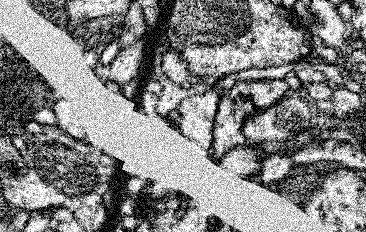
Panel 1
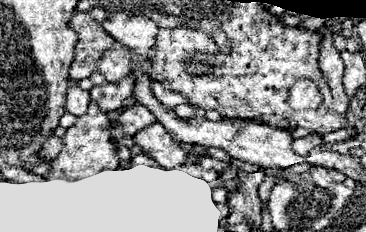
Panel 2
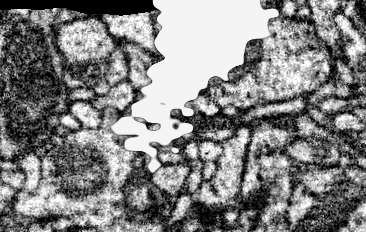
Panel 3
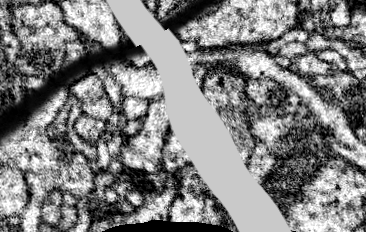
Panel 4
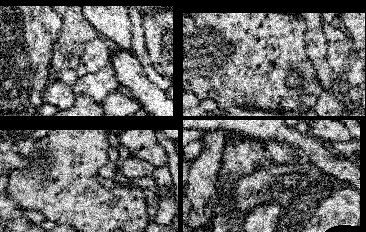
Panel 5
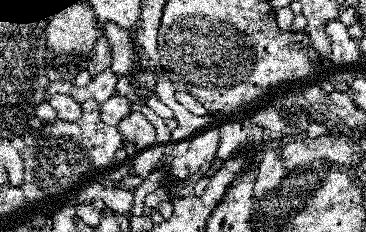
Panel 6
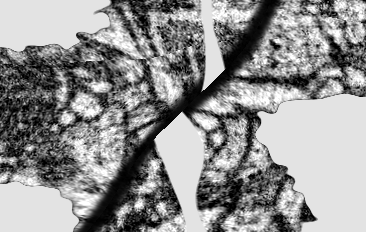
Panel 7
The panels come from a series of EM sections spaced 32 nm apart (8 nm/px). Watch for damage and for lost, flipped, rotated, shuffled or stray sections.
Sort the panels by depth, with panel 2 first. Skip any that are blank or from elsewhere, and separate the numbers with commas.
2, 5, 7, 4, 3, 6, 1

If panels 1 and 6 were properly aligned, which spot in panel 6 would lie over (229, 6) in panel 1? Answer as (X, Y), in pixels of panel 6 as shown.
(234, 49)

